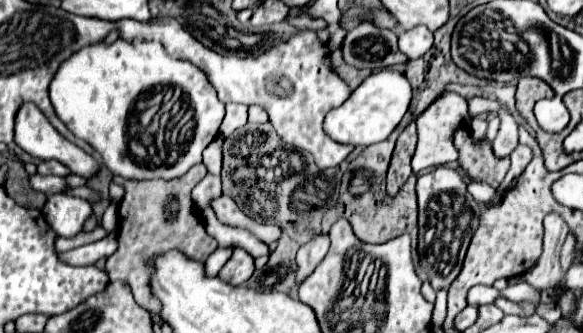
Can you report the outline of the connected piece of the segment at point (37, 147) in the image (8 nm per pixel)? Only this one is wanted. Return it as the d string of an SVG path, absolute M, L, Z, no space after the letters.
M24 104L20 116L16 116L16 144L28 154L38 156L40 160L58 160L60 164L70 168L72 174L80 174L86 180L92 180L96 174L100 174L102 168L102 164L94 156L86 154L82 148L74 146L64 136L60 136L58 130L48 122L48 118L44 118L44 114L40 114L40 110L32 104Z

